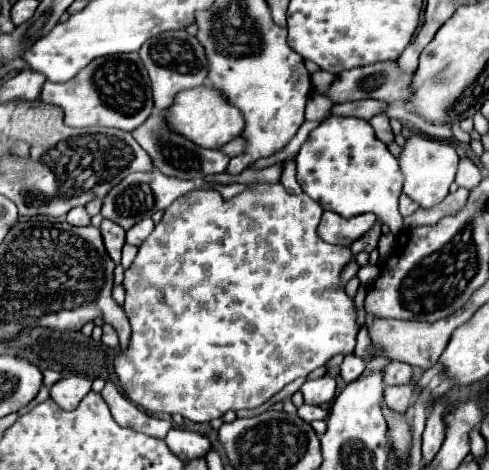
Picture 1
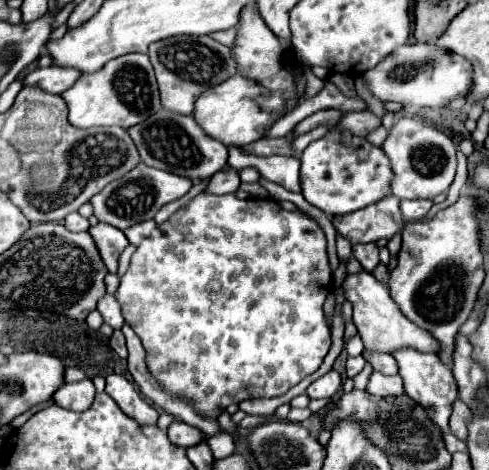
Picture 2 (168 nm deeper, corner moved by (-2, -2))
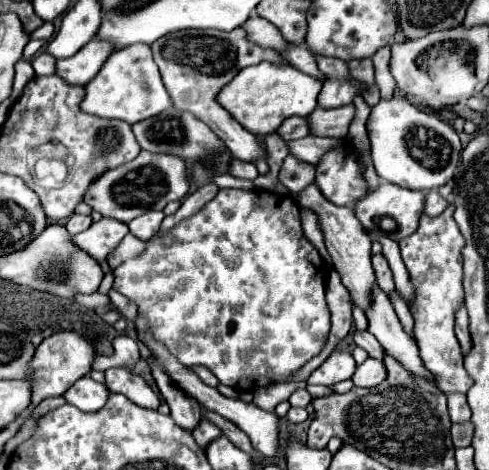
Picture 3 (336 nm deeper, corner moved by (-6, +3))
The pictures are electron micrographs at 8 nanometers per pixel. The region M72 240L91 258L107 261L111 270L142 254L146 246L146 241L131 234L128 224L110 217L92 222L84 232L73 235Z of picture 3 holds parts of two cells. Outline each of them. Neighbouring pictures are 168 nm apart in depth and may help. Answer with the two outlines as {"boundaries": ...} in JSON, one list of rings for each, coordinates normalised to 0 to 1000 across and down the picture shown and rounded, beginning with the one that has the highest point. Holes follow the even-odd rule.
{"boundaries":[[[[209,462],[204,470],[188,472],[172,494],[149,500],[147,511],[155,523],[202,557],[217,555],[221,543],[264,496],[262,477],[225,462]]],[[[268,494],[247,511],[247,517],[239,521],[237,530],[221,543],[217,555],[227,574],[249,564],[252,557],[260,557],[268,549],[276,549],[280,543],[290,540],[297,532],[299,513],[274,504]]]]}

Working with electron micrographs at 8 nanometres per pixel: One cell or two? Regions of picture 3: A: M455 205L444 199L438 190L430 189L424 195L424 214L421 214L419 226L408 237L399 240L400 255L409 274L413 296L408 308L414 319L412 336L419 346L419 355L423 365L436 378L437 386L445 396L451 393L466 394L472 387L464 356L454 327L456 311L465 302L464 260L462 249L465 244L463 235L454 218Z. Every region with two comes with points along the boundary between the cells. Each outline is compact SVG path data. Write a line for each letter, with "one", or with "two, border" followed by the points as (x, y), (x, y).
A: two, border (450, 204), (435, 216), (424, 214)

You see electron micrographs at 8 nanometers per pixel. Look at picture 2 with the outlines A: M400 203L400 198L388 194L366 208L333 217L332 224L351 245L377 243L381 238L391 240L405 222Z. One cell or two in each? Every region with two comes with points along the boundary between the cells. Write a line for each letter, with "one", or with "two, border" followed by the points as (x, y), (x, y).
A: one

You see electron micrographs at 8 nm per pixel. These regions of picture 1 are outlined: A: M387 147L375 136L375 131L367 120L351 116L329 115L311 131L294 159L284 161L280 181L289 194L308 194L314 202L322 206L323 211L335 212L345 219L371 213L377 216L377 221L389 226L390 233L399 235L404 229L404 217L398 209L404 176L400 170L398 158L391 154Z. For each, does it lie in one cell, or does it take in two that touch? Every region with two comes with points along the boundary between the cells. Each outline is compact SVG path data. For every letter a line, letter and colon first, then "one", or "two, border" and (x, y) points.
A: two, border (294, 159), (295, 179), (303, 192)

